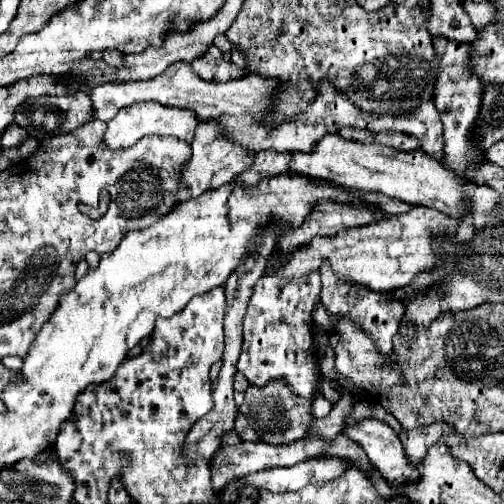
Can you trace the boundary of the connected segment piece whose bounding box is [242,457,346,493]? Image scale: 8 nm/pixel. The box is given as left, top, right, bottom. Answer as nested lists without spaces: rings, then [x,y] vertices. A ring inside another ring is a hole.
[[[340,457],[308,459],[292,467],[274,467],[270,471],[258,471],[242,477],[242,481],[254,489],[266,489],[272,493],[296,491],[308,483],[322,485],[324,481],[336,479],[344,473],[346,461]]]

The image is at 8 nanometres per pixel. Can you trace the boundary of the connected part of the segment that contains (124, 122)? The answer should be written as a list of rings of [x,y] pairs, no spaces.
[[[142,101],[140,105],[128,105],[128,107],[120,109],[120,113],[108,121],[104,143],[112,149],[130,147],[138,139],[142,139],[150,133],[152,135],[172,135],[172,137],[178,137],[178,139],[184,139],[186,143],[190,143],[194,139],[198,123],[200,121],[198,121],[196,113],[188,113],[188,109],[168,109],[164,105],[156,105],[154,101],[148,101],[148,103]]]

